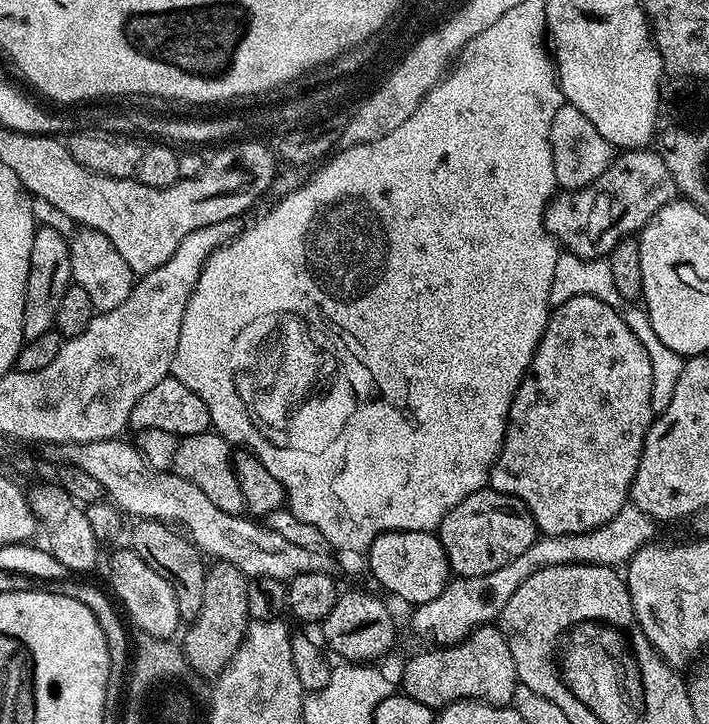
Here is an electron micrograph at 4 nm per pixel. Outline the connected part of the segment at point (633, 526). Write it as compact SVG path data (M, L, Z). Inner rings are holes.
M629 502L622 510L618 510L618 514L614 514L614 518L610 518L610 522L606 522L600 528L582 534L541 535L530 546L530 550L518 554L514 562L506 562L506 566L490 570L490 574L478 574L478 578L456 576L449 579L448 585L442 590L442 594L438 594L438 598L430 598L430 602L417 604L411 609L412 632L424 640L432 640L428 642L436 646L457 644L474 629L499 621L502 606L510 602L514 590L518 590L518 586L522 586L522 582L526 582L530 574L546 566L563 564L627 565L639 548L653 543L655 536L652 535L655 534L656 528L657 521Z

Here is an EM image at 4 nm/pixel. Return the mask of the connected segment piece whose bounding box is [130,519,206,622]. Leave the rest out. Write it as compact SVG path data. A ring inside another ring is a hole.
M137 519L132 528L130 547L133 552L146 562L158 575L170 582L170 590L174 590L174 598L178 602L178 614L181 621L191 622L199 616L202 610L202 590L206 560L199 548L188 539L183 531L169 526L162 520Z

